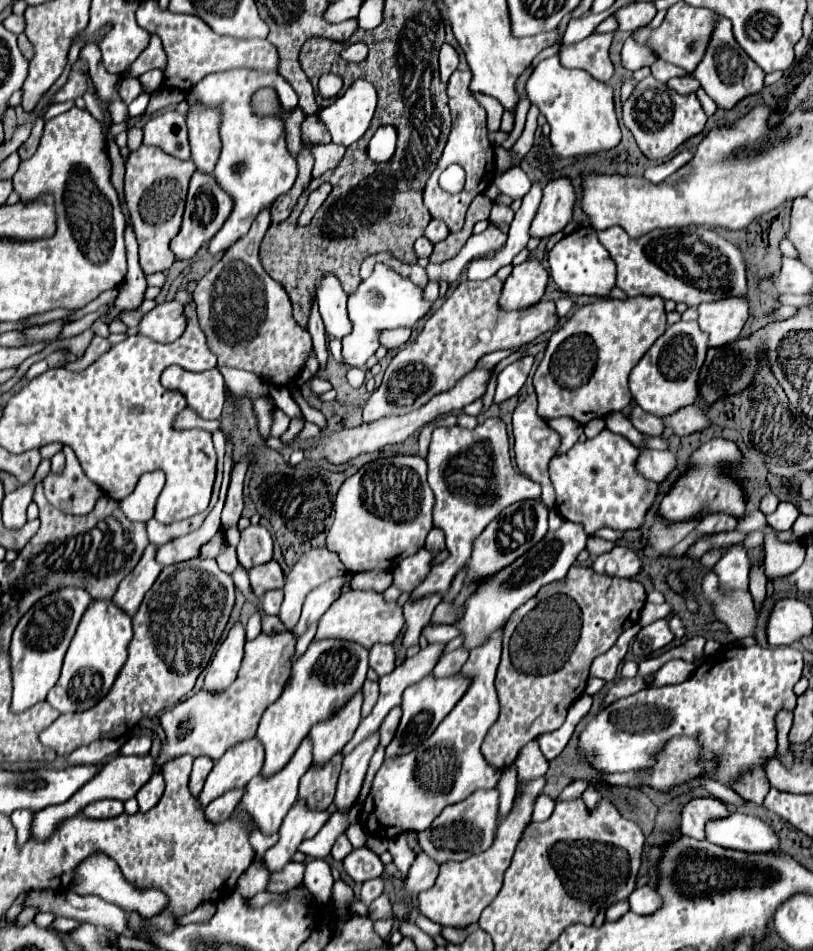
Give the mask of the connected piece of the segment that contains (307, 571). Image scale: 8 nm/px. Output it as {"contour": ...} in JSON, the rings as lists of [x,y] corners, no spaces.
{"contour":[[[309,548],[301,554],[301,558],[287,574],[287,584],[283,588],[285,600],[281,604],[279,618],[283,620],[287,630],[297,624],[307,594],[333,578],[333,572],[345,572],[345,566],[339,560],[337,552],[331,552],[327,548]]]}

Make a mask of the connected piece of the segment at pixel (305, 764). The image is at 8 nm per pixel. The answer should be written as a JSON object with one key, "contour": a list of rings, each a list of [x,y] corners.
{"contour":[[[307,738],[303,740],[303,744],[297,748],[295,756],[289,760],[289,764],[277,772],[271,778],[261,778],[255,776],[247,786],[245,786],[245,794],[243,794],[243,806],[247,808],[247,812],[251,812],[251,816],[255,816],[255,822],[259,826],[259,830],[263,834],[275,834],[279,830],[279,824],[283,822],[283,818],[287,816],[287,812],[293,808],[295,800],[297,800],[297,786],[301,776],[309,770],[311,766],[311,744],[307,744]]]}

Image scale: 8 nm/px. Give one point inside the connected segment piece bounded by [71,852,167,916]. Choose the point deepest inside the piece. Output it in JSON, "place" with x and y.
{"place":[98,874]}

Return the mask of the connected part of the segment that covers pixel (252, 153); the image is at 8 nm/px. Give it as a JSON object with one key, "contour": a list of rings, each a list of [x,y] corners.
{"contour":[[[225,70],[225,72],[213,72],[207,74],[201,82],[197,82],[189,94],[195,98],[197,104],[203,104],[205,108],[219,108],[221,110],[221,156],[217,160],[217,166],[213,170],[213,176],[217,184],[233,198],[233,210],[229,218],[225,220],[223,228],[215,234],[215,238],[209,242],[209,254],[219,254],[229,250],[239,238],[243,238],[257,214],[267,208],[267,204],[273,204],[279,196],[283,196],[287,190],[291,190],[295,178],[297,178],[297,164],[295,158],[287,152],[285,146],[285,132],[283,122],[275,116],[257,118],[251,112],[249,100],[251,94],[257,88],[271,86],[277,90],[277,96],[283,104],[283,108],[291,110],[297,104],[297,94],[291,88],[291,84],[275,72],[255,72],[255,70]]]}

